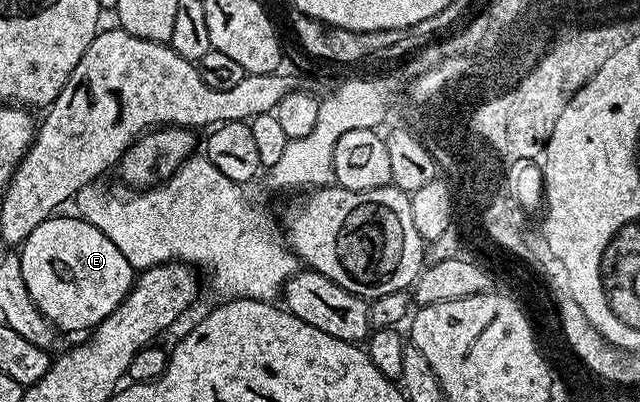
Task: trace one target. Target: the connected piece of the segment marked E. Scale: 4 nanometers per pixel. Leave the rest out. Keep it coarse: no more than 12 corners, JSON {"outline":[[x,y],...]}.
{"outline":[[46,218],[18,251],[56,331],[90,331],[137,271],[84,218]]}

